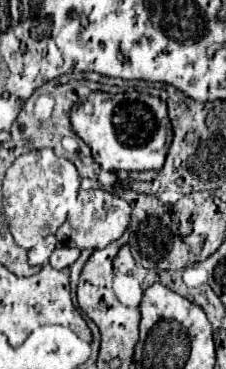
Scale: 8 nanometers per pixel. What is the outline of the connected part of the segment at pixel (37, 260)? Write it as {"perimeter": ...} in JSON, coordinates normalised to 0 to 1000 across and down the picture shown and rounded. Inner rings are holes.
{"perimeter":[[[212,637],[204,648],[186,648],[186,659],[150,664],[150,669],[124,680],[124,707],[133,707],[133,718],[195,718],[195,713],[212,713],[230,680],[248,675],[248,659],[257,659],[248,642],[239,642],[239,637]]]}

